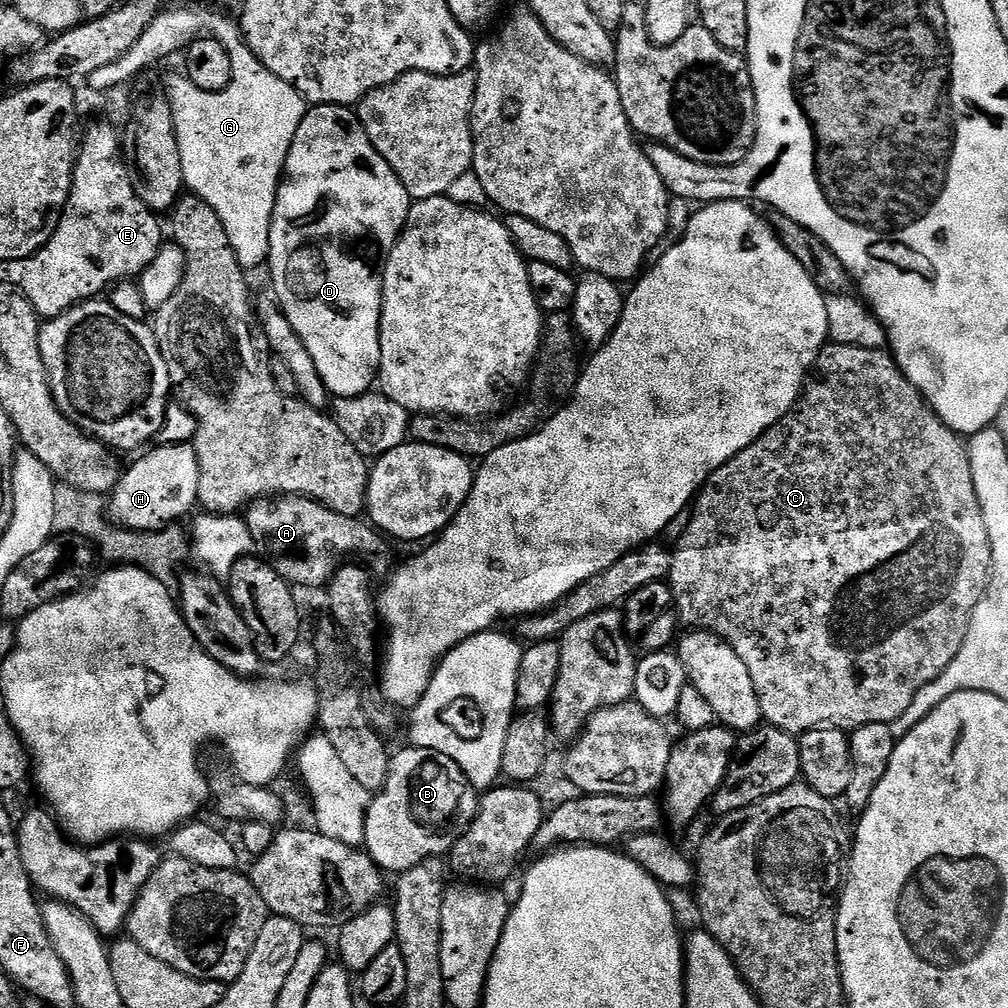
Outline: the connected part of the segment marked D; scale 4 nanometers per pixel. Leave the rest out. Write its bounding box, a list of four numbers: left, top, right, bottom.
[266,104,410,399]

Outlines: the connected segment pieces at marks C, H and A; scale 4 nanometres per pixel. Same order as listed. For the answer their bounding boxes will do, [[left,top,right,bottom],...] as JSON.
[[667,342,992,738],[106,444,200,532],[246,496,393,589]]

